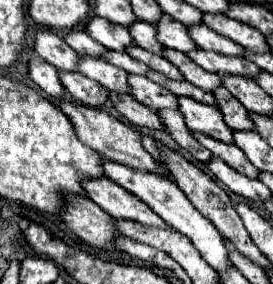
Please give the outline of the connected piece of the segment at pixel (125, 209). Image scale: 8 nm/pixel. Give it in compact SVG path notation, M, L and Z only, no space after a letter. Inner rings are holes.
M104 176L82 180L82 190L94 204L98 204L104 212L108 212L114 218L138 220L140 224L146 226L164 226L164 228L168 226L166 222L160 220L160 216L154 216L154 212L150 212L150 208L146 208L142 200L130 196L130 192L118 188L118 184L106 180Z

